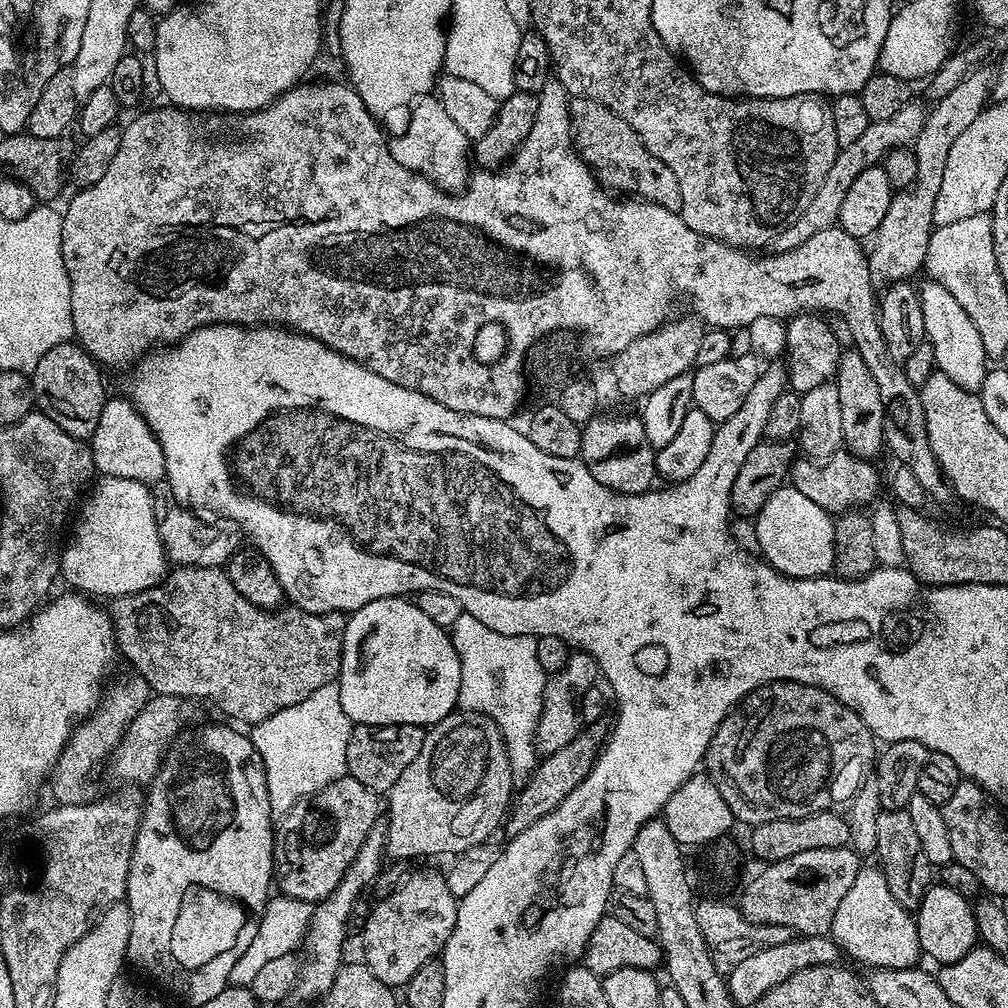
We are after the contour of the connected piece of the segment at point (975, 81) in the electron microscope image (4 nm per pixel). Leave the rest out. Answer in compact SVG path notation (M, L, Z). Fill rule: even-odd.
M986 67L972 69L954 90L937 99L927 113L924 126L914 141L918 178L914 178L910 187L893 195L890 210L886 210L886 218L882 218L882 226L878 226L875 236L870 240L872 252L870 248L867 258L873 289L883 290L892 284L911 281L911 276L923 269L934 227L934 202L938 198L938 190L942 188L942 170L946 170L950 146L954 146L958 134L962 134L962 130L966 130L966 126L970 126L970 122L978 118L992 95L994 72Z

